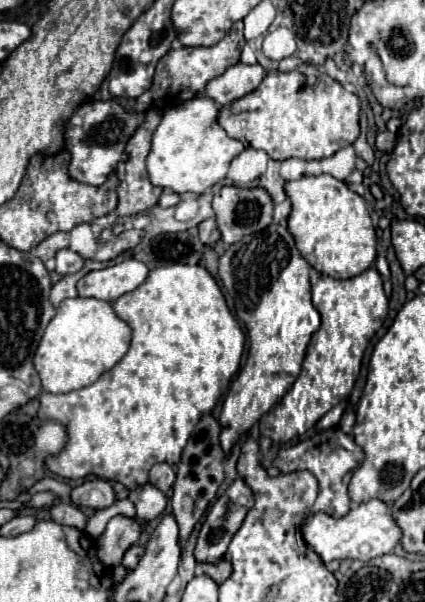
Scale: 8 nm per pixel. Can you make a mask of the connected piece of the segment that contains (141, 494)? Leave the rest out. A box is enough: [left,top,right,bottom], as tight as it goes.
[128,484,166,520]

